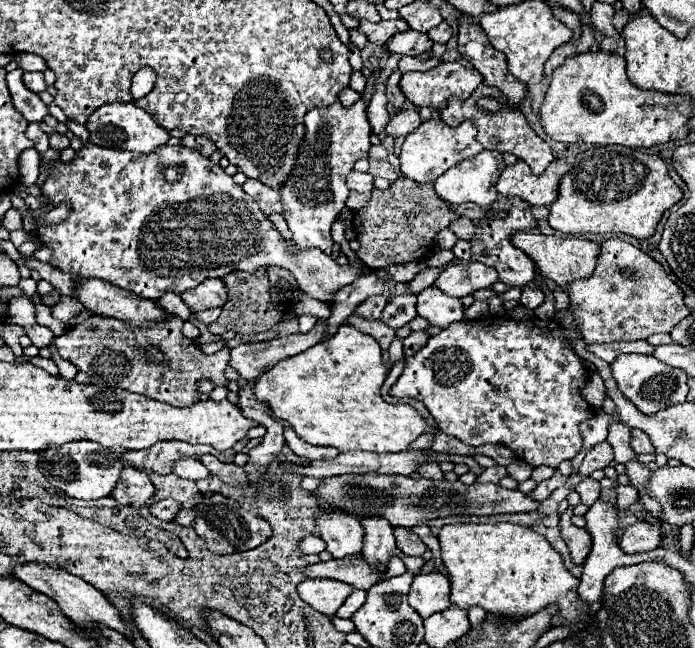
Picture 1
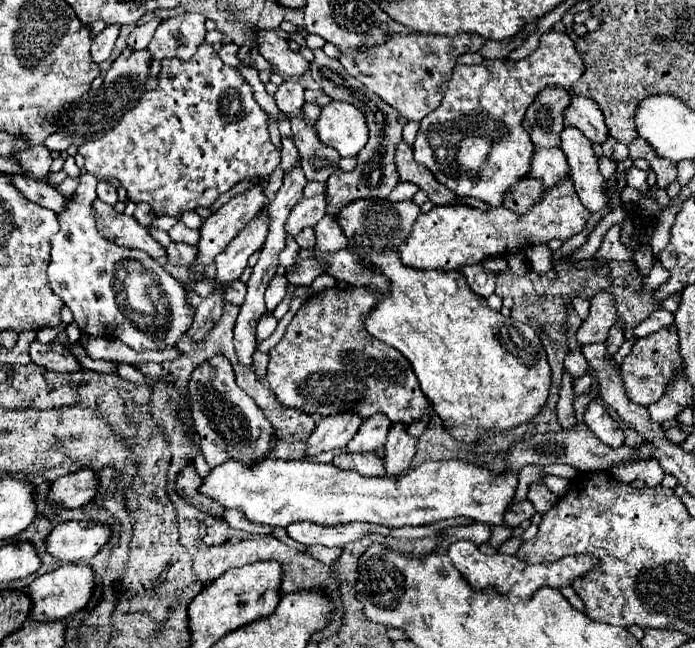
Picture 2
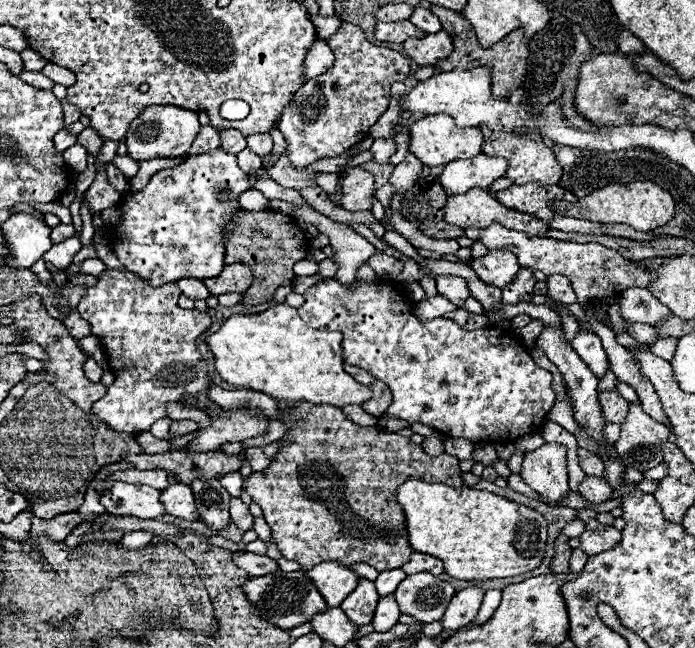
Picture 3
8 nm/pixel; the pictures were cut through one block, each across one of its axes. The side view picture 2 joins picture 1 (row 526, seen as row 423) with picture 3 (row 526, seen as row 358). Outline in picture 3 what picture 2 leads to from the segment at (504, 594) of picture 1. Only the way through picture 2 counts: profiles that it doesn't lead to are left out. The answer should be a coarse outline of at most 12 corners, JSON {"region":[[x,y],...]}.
{"region":[[406,480],[410,546],[456,580],[542,564],[536,510]]}

